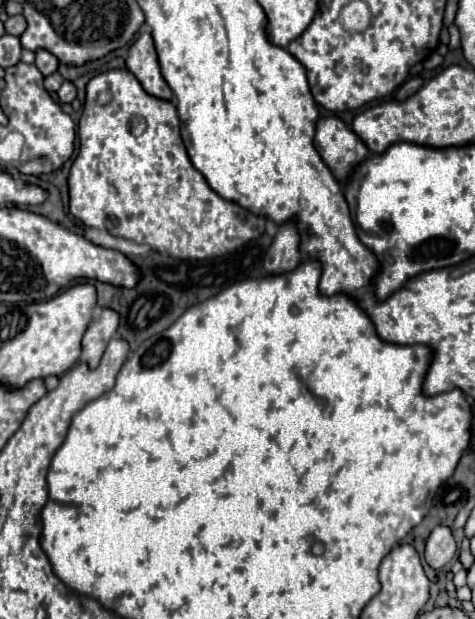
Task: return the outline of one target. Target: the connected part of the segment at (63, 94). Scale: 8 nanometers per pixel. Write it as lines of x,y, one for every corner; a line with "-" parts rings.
64,81
62,87
58,89
58,99
60,103
72,103
76,99
76,87
70,81

